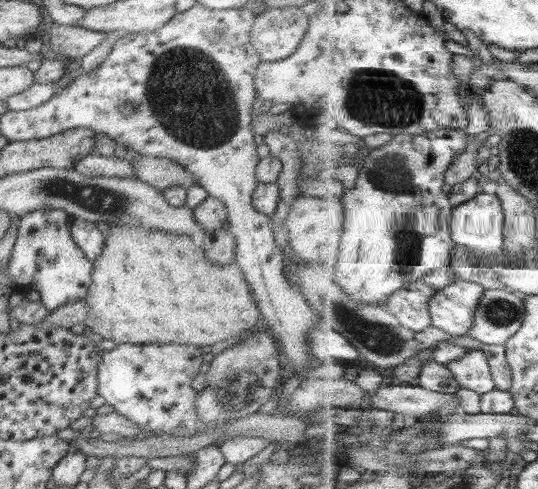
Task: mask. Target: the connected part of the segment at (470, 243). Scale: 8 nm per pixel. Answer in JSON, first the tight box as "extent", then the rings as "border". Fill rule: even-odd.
{"extent":[451,189,505,254],"border":[[[492,189],[478,194],[476,198],[470,200],[470,202],[464,202],[460,206],[455,206],[454,212],[452,212],[451,220],[451,237],[456,245],[461,245],[462,249],[469,251],[471,248],[474,250],[484,250],[484,252],[492,252],[492,254],[500,254],[505,250],[505,236],[503,228],[505,225],[505,214],[502,206],[502,201],[493,192]]]}

